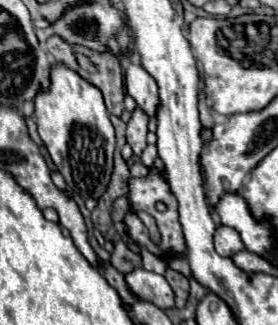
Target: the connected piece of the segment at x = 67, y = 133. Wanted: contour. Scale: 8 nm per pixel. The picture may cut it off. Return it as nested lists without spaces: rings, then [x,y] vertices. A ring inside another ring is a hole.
[[[55,62],[49,70],[49,86],[41,88],[33,102],[39,136],[69,190],[81,194],[81,198],[99,198],[109,184],[115,152],[115,132],[99,88],[65,64]]]

